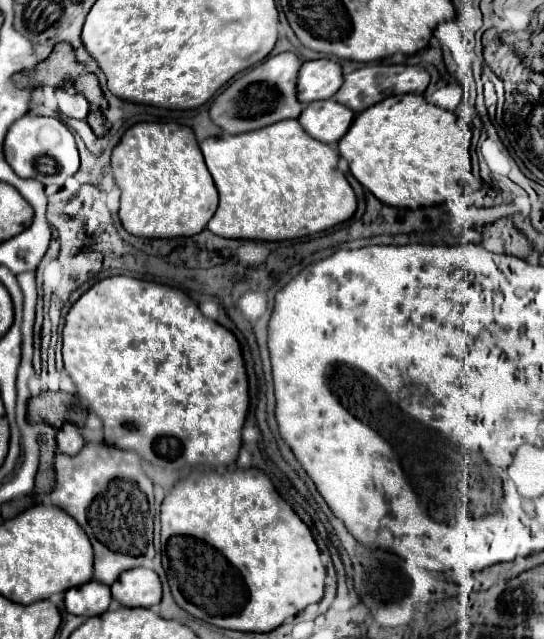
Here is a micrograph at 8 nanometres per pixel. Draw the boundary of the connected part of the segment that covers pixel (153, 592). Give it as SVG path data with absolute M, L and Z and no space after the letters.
M135 567L121 573L119 581L111 585L111 593L125 607L151 607L161 601L161 581L155 571Z

